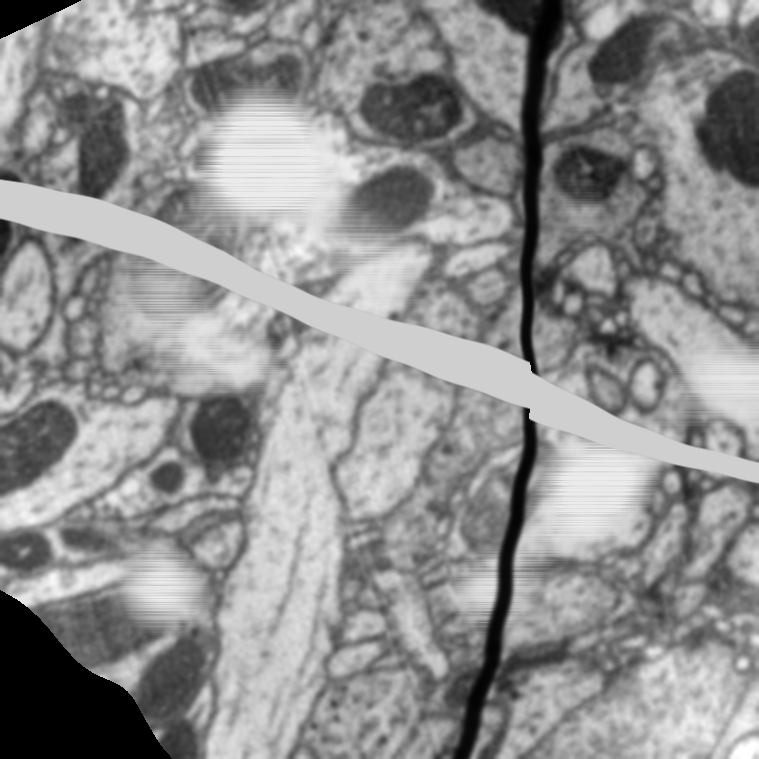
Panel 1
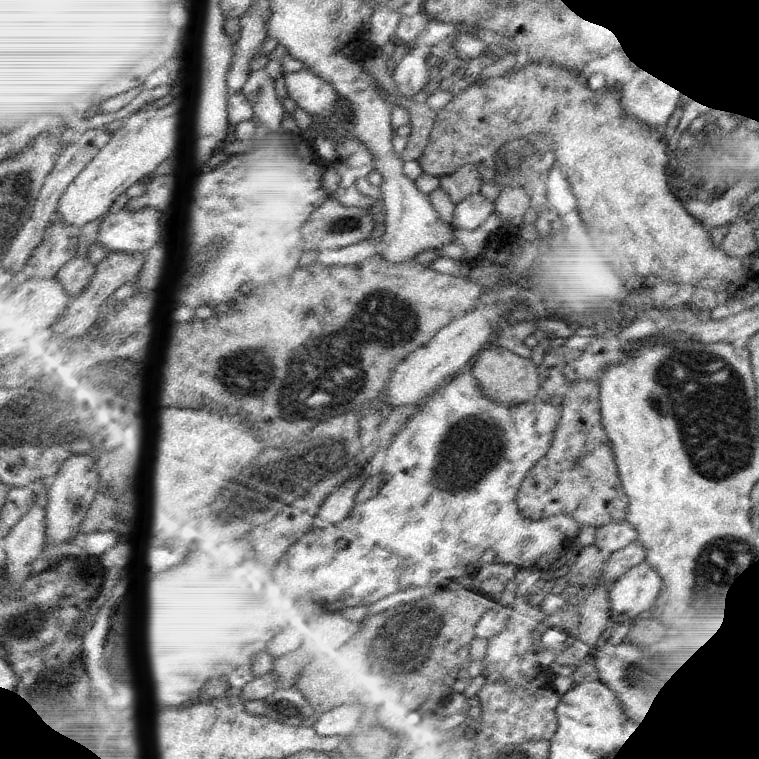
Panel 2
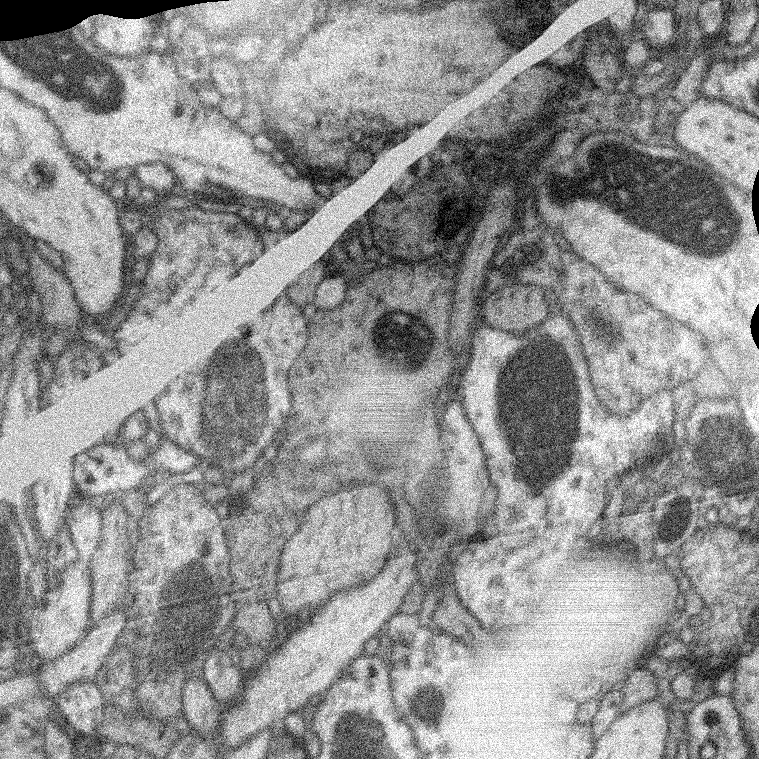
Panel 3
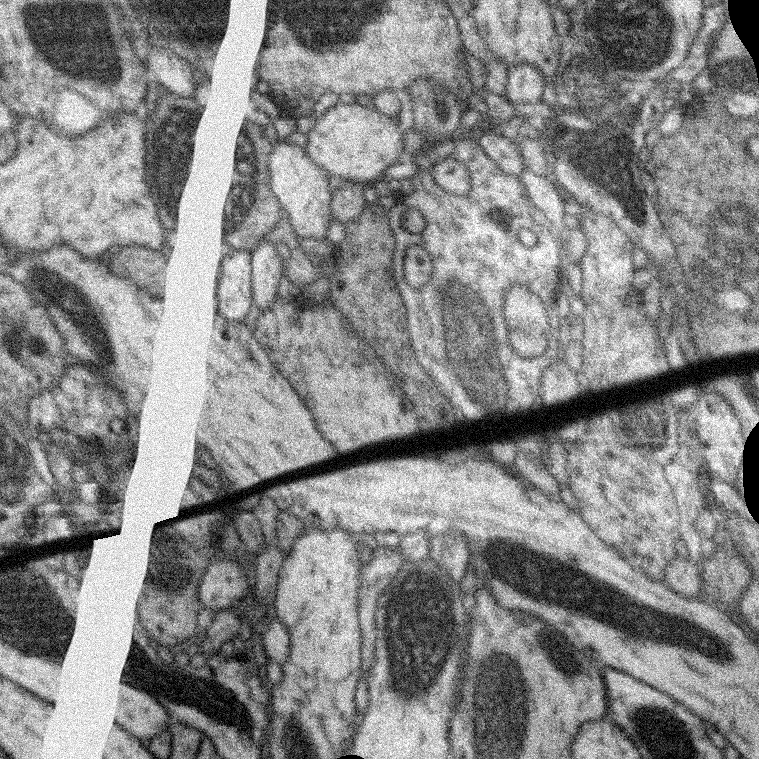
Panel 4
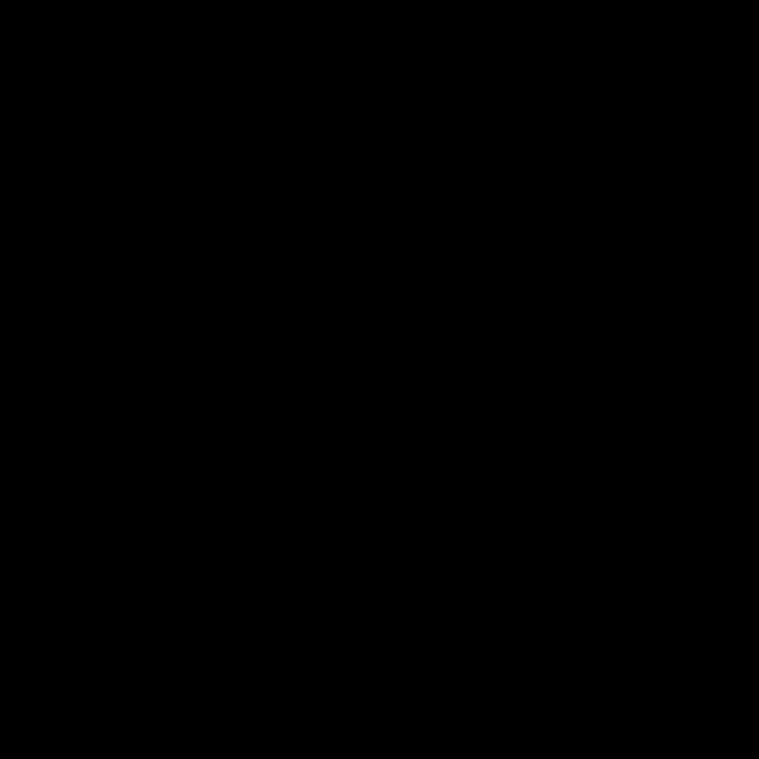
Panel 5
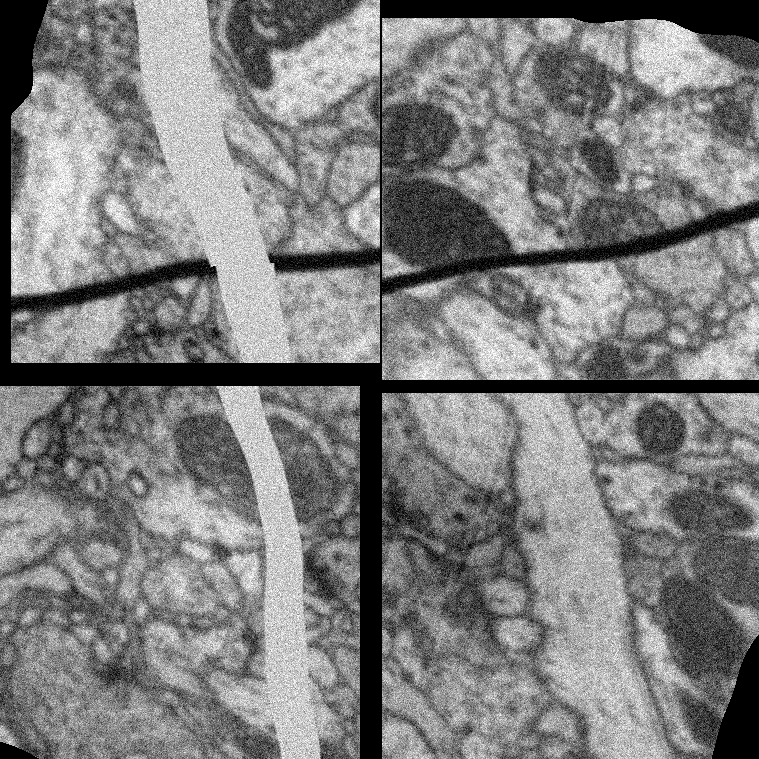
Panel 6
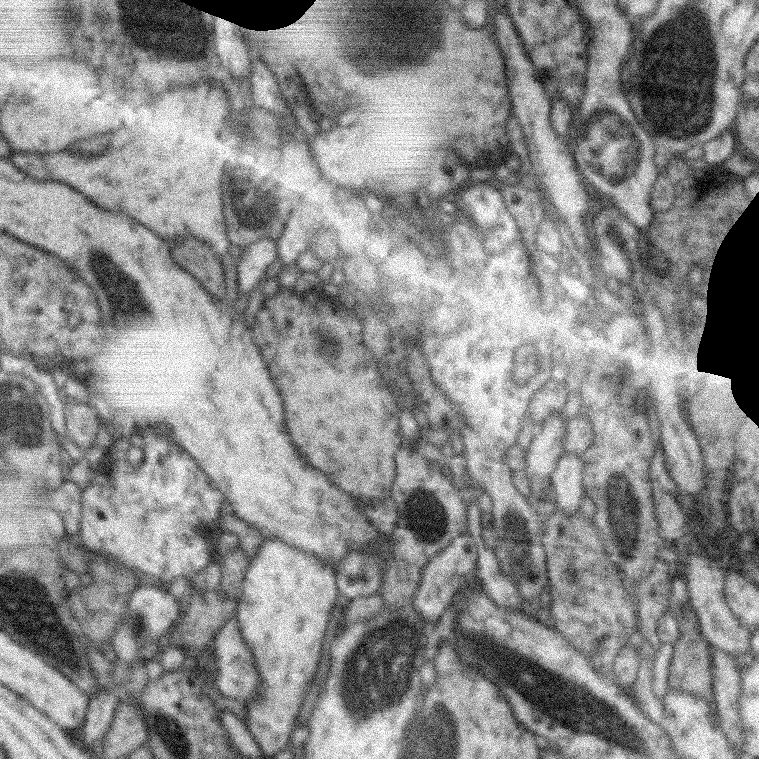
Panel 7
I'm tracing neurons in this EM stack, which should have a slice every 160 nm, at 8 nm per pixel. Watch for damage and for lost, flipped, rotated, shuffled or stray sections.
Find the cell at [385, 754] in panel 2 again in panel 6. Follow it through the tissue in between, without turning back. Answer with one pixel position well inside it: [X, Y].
[731, 247]

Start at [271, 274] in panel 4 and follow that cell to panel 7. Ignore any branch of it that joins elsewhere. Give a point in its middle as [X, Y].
[304, 224]

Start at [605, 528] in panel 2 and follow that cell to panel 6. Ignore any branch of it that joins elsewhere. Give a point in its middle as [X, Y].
[517, 40]

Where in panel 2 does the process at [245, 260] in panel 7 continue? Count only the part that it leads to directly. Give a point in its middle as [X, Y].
[446, 497]

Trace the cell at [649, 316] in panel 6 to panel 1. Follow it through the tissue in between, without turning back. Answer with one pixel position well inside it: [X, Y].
[195, 383]

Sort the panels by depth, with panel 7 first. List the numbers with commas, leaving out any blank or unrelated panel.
7, 4, 1, 6, 3, 2

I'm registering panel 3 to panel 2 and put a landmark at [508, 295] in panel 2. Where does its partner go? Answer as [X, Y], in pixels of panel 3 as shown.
[469, 244]

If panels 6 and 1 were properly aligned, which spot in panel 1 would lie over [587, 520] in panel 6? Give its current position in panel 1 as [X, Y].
[257, 565]

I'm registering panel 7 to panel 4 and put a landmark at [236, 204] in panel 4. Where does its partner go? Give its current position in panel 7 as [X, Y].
[263, 200]

